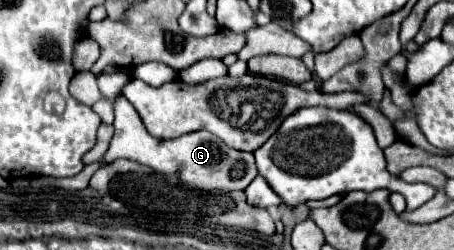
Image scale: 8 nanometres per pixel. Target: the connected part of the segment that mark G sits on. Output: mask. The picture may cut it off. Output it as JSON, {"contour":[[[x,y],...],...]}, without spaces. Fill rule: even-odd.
{"contour":[[[79,72],[73,76],[71,86],[69,86],[71,96],[75,100],[79,100],[81,104],[93,105],[93,110],[107,124],[113,122],[113,104],[115,104],[115,136],[113,136],[109,152],[105,156],[105,164],[111,164],[113,160],[119,160],[119,158],[129,158],[133,162],[141,162],[141,164],[153,168],[155,174],[171,176],[171,174],[179,172],[179,180],[183,184],[187,184],[189,188],[197,190],[197,192],[207,192],[207,194],[213,190],[219,190],[219,192],[245,190],[251,184],[251,180],[257,176],[253,154],[239,152],[239,150],[225,146],[215,134],[201,130],[201,132],[185,134],[175,140],[157,140],[157,138],[149,136],[137,110],[127,102],[125,96],[121,96],[121,90],[129,80],[131,80],[131,76],[123,74],[123,72],[101,74],[101,76],[93,76],[89,72]],[[99,90],[101,90],[101,94],[99,94]]]}

